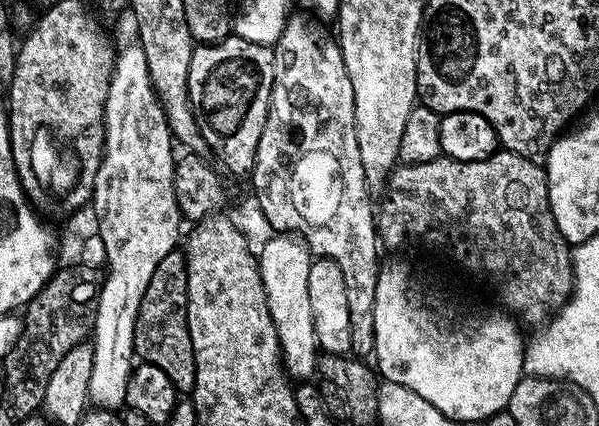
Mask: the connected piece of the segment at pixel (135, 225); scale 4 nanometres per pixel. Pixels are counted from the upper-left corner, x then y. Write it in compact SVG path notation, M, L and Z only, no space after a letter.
M132 44L124 50L120 49L115 55L115 67L113 68L113 76L109 84L109 96L105 100L105 116L103 117L103 159L101 160L101 168L97 172L97 180L95 181L95 197L93 199L93 207L95 206L95 218L99 221L97 233L101 240L104 241L105 252L107 259L105 263L105 277L103 287L99 293L99 303L97 304L97 316L95 317L95 329L93 331L93 345L95 348L93 376L89 376L89 399L96 407L99 408L119 408L127 401L127 385L129 384L129 376L133 369L133 361L136 357L135 352L135 325L137 324L137 316L141 308L141 300L145 296L145 288L149 288L149 280L153 280L153 272L157 272L157 264L161 264L161 260L165 260L165 256L169 256L171 250L176 249L179 238L179 222L181 223L181 215L179 213L179 205L175 199L173 192L173 172L175 171L176 151L171 151L173 147L173 139L171 129L167 123L167 117L163 111L163 106L159 102L159 98L155 95L155 89L151 83L149 76L149 64L145 60L145 52L142 46Z

